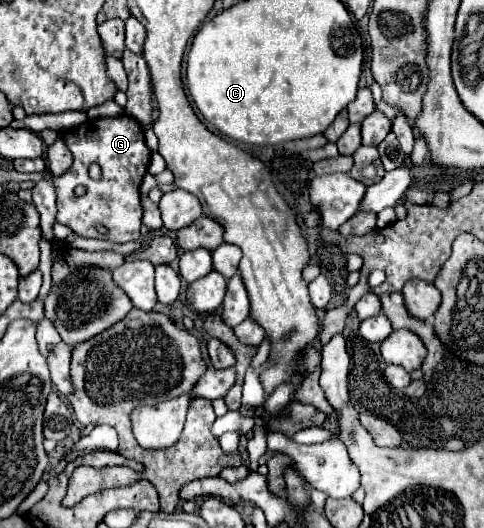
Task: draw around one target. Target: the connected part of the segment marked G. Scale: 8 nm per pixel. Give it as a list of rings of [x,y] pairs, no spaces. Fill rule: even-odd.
[[[107,117],[87,121],[71,131],[61,133],[61,139],[73,153],[73,165],[61,177],[53,177],[53,187],[57,191],[57,221],[73,229],[73,233],[81,237],[97,237],[109,239],[113,243],[129,243],[139,239],[141,229],[141,199],[139,199],[139,185],[147,171],[151,151],[145,145],[141,125],[129,117]],[[99,163],[103,177],[101,181],[93,181],[89,177],[89,167]],[[83,185],[87,193],[83,197],[75,197],[73,189]],[[95,225],[103,225],[107,229],[105,235],[95,231]]]

